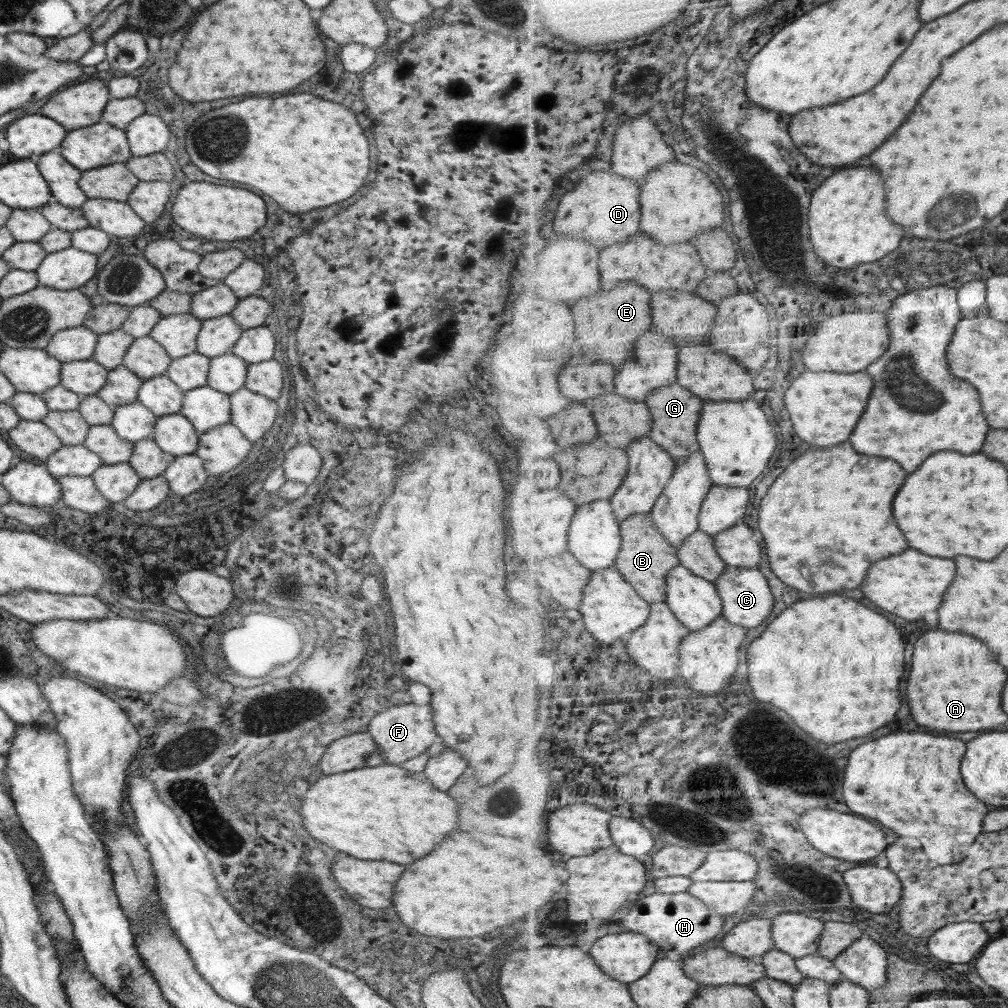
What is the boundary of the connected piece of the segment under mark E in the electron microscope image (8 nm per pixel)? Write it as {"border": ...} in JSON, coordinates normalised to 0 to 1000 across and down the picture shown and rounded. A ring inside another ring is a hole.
{"border":[[[617,280],[617,284],[607,290],[577,296],[573,304],[569,304],[569,312],[573,321],[573,339],[577,341],[579,353],[617,363],[631,351],[631,337],[647,325],[647,310],[647,290],[631,280]]]}

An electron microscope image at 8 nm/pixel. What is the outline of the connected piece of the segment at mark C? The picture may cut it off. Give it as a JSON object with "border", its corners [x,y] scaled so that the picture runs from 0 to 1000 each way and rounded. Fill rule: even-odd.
{"border":[[[723,562],[721,567],[709,578],[717,593],[717,612],[731,620],[742,622],[744,625],[756,621],[770,601],[770,591],[766,587],[766,581],[753,563]]]}

